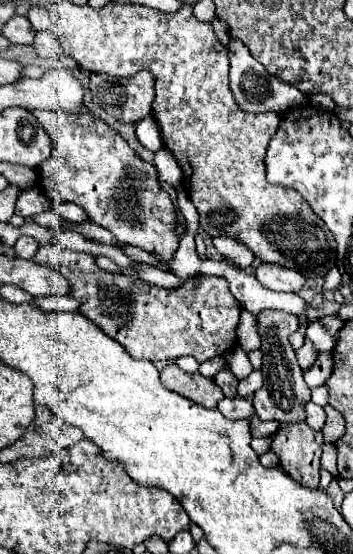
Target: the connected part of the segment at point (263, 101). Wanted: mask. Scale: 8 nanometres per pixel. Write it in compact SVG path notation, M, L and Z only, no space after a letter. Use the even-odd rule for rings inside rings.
M232 39L230 41L230 91L234 93L236 103L240 105L240 109L244 109L244 113L266 113L266 111L276 111L276 113L284 113L288 109L300 107L302 103L306 103L306 95L300 93L296 87L272 77L264 65L256 63L256 59L252 59L250 51L244 47L242 41Z

